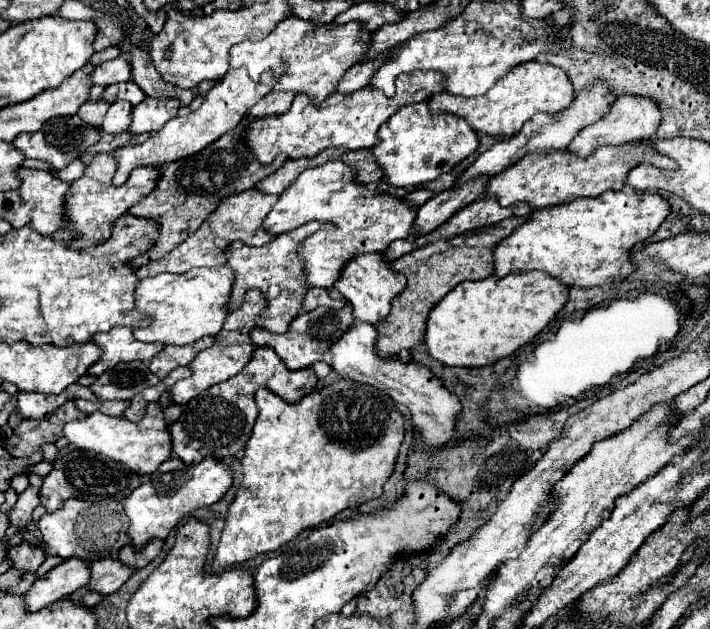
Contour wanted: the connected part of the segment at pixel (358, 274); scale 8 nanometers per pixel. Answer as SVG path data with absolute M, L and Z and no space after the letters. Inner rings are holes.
M366 253L353 260L349 260L343 270L339 280L335 282L335 288L353 304L353 318L361 322L381 322L391 308L391 300L405 288L405 276L395 274L389 270L387 264L383 264L380 253Z

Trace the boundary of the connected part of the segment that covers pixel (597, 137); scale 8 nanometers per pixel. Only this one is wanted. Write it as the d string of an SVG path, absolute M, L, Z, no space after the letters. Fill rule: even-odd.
M637 96L617 98L605 116L601 116L595 124L589 124L587 128L583 128L573 138L573 142L567 146L567 152L579 158L587 158L601 146L615 146L615 144L625 144L631 140L651 138L657 126L659 126L659 110L655 108L655 104L651 104L651 100L639 100Z

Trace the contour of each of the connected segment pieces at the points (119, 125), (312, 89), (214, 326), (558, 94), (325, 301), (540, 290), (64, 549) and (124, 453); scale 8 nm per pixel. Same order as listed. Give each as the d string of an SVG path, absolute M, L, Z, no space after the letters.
M117 100L109 106L101 130L107 134L121 134L129 128L129 122L131 122L131 104L127 104L125 100Z
M287 18L277 24L277 28L263 40L247 40L235 44L229 52L229 70L243 66L249 70L249 76L253 80L257 80L261 72L271 70L275 74L273 92L307 94L311 98L311 104L319 104L333 94L345 70L353 66L363 56L363 52L367 52L369 42L371 34L361 30L359 22L351 22L345 26L315 26L301 18Z
M193 268L183 274L157 274L151 278L143 278L135 288L135 310L145 314L151 322L143 328L133 328L133 336L139 342L159 342L171 346L187 346L197 342L203 336L215 336L221 330L221 324L227 316L225 302L231 294L231 268Z
M523 62L511 68L503 80L499 80L487 94L465 98L453 96L447 92L435 94L427 104L433 114L447 112L457 118L463 118L475 132L483 132L489 136L513 136L519 128L537 112L555 114L567 108L573 102L573 84L567 80L567 74L553 64L539 64L539 62Z
M309 288L305 298L303 298L303 312L311 312L317 306L327 306L327 308L341 308L347 300L333 300L329 298L329 292L325 288Z
M537 270L511 272L499 280L489 276L475 282L461 282L429 312L427 330L425 330L427 354L445 366L479 368L479 366L493 364L499 358L513 354L519 346L533 340L551 322L551 318L563 308L565 302L567 302L567 288L563 288L557 280L551 280L551 276L547 276L545 272L537 272Z
M67 500L63 508L41 516L39 530L45 548L59 558L81 558L87 564L103 558L117 558L119 550L129 544L127 516L119 502L91 504L85 500Z
M157 402L147 404L147 412L139 422L129 422L125 418L111 418L101 412L95 412L83 420L73 420L63 428L63 436L67 442L81 450L91 450L97 454L105 454L115 462L129 466L135 474L145 476L155 472L161 462L171 458L171 436L169 428L163 420L163 410Z

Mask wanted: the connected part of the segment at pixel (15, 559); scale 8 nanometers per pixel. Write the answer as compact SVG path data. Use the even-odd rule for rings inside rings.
M25 542L21 546L9 548L5 560L9 560L11 568L15 568L15 570L35 572L39 568L39 564L45 560L45 552L37 550L37 548L29 548L29 544Z

